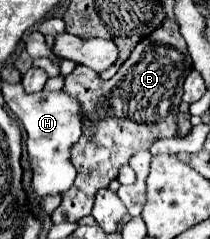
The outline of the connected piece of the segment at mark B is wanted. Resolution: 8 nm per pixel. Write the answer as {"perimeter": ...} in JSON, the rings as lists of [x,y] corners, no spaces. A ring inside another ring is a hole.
{"perimeter":[[[163,23],[157,31],[153,31],[153,35],[149,35],[149,39],[143,39],[139,43],[139,47],[131,51],[131,57],[121,65],[121,69],[111,77],[111,81],[103,81],[93,69],[83,67],[83,65],[77,65],[75,71],[65,77],[63,91],[77,97],[83,105],[83,113],[81,113],[83,135],[75,143],[75,147],[71,149],[71,163],[77,169],[75,183],[69,191],[65,191],[61,205],[51,213],[53,223],[63,223],[63,221],[75,223],[81,217],[87,217],[91,213],[97,191],[107,187],[117,177],[119,167],[123,167],[129,161],[129,155],[133,155],[135,151],[143,151],[143,149],[147,151],[157,139],[175,137],[175,131],[177,131],[175,113],[177,113],[179,103],[181,103],[185,77],[191,73],[191,69],[193,69],[193,61],[189,59],[185,39],[181,39],[179,27],[173,23]],[[111,105],[137,105],[137,119],[145,119],[145,123],[135,121],[129,115],[117,115]]]}

